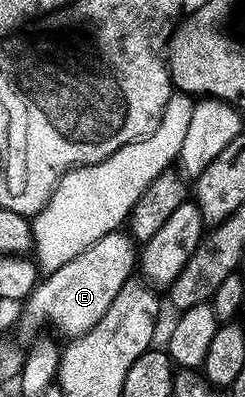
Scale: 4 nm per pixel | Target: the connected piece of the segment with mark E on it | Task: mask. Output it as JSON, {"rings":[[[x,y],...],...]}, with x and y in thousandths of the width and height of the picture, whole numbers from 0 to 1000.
{"rings":[[[482,577],[433,587],[331,642],[306,645],[282,662],[265,662],[265,670],[241,673],[233,683],[171,700],[98,761],[102,783],[86,804],[98,824],[143,834],[192,814],[220,811],[229,824],[273,844],[269,849],[310,849],[371,831],[429,793],[445,768],[494,733],[494,723],[527,700],[539,700],[559,668],[559,632],[543,622],[551,622],[547,605],[514,584]]]}

